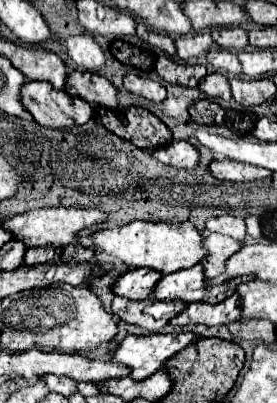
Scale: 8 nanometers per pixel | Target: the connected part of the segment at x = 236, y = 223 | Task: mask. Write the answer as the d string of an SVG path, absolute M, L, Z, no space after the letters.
M240 218L240 220L206 220L206 230L238 238L240 242L244 242L244 238L246 238L244 218Z

